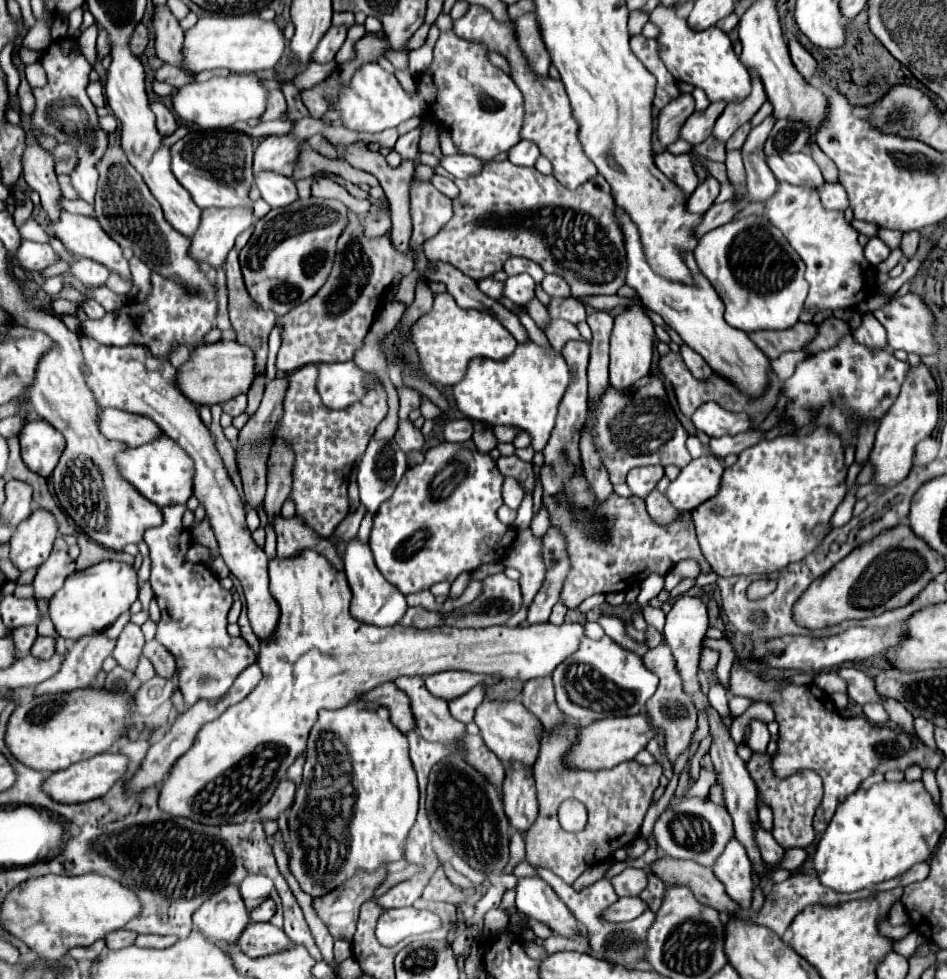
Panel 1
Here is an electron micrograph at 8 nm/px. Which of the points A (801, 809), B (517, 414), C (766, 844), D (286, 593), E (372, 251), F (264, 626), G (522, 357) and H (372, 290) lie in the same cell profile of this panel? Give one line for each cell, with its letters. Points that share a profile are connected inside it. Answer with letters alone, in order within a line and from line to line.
A
B G
C
D
E H
F

